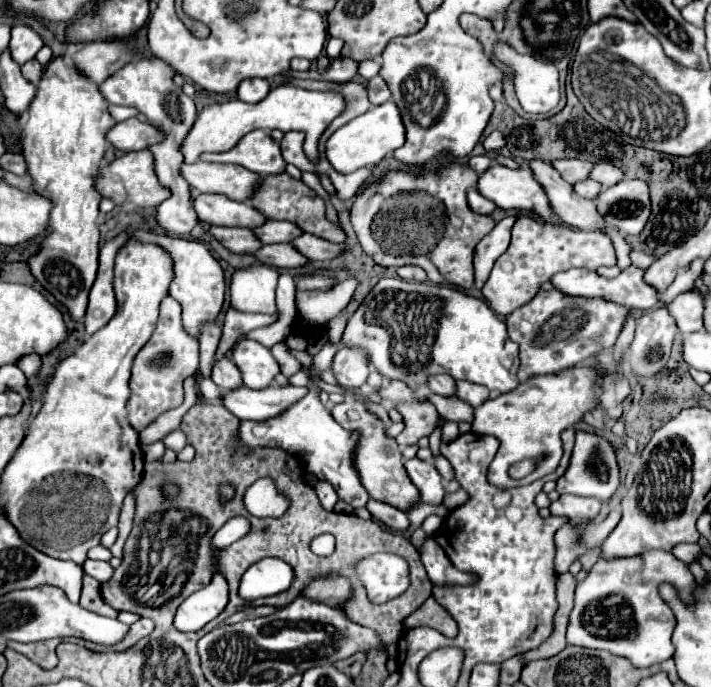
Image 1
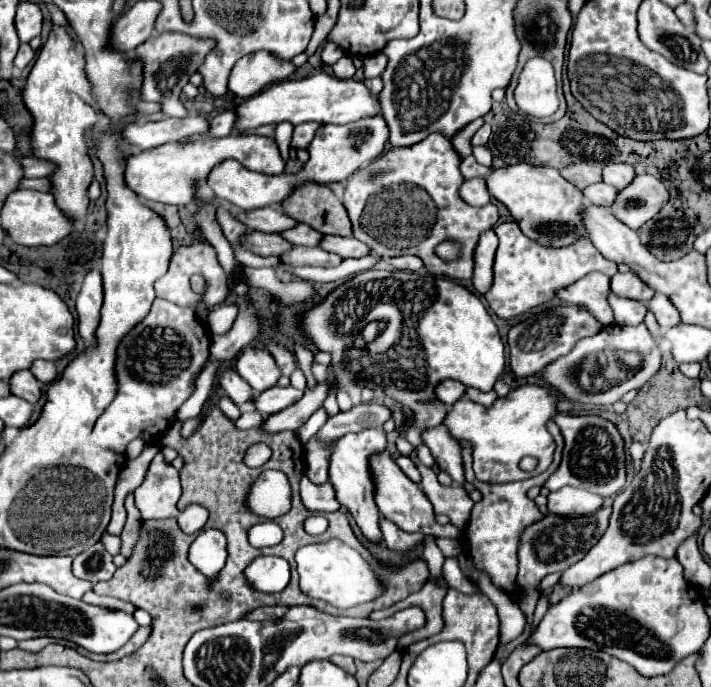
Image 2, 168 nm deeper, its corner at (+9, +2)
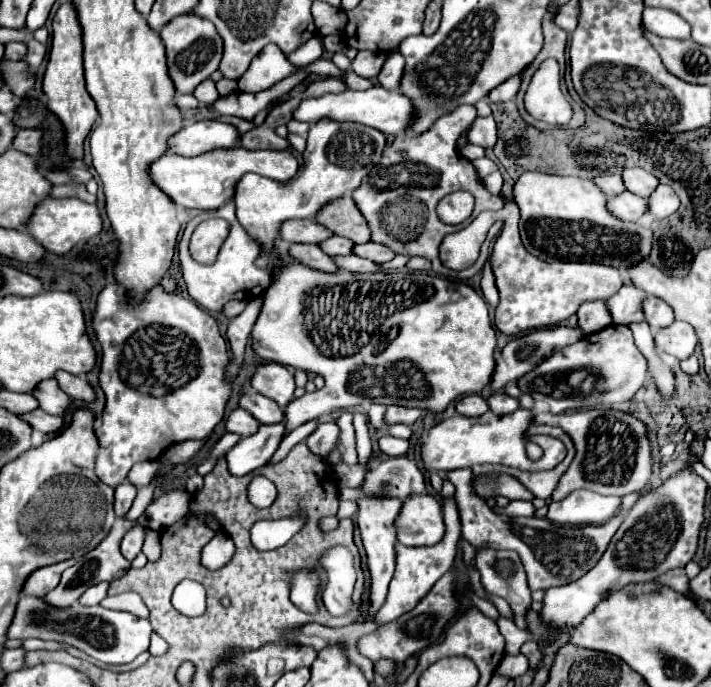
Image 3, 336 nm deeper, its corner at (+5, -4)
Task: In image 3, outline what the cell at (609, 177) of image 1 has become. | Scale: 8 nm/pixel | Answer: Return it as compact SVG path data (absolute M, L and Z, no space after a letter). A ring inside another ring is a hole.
M625 169L623 173L623 179L625 179L625 187L627 191L635 193L635 195L641 195L641 197L649 197L651 191L657 189L659 185L659 179L643 169Z

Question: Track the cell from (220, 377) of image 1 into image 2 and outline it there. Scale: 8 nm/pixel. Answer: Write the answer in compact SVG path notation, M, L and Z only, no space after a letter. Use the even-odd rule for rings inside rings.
M223 369L223 371L219 373L219 377L217 377L217 383L219 383L219 387L221 387L237 405L245 405L245 403L249 403L249 401L255 397L253 389L249 389L249 385L245 385L245 381L243 381L243 379L239 377L239 373L233 371L233 369Z

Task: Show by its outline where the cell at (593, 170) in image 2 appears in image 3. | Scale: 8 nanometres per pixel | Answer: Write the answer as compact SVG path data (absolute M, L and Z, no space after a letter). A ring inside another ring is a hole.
M613 171L613 173L601 173L601 175L595 177L593 181L595 181L595 183L597 183L609 197L615 197L615 195L619 195L619 193L625 191L622 171L621 173L617 173L617 171Z

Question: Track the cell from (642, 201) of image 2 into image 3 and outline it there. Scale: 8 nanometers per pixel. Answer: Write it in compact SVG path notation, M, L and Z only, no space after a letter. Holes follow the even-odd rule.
M659 185L649 197L649 213L657 219L665 219L673 215L679 207L679 197L669 185Z

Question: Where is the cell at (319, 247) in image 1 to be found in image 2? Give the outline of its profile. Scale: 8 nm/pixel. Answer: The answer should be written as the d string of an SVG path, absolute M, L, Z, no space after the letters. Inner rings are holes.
M323 235L319 241L319 247L335 253L339 257L363 257L369 255L369 249L365 243L357 241L355 237L333 237L333 235Z

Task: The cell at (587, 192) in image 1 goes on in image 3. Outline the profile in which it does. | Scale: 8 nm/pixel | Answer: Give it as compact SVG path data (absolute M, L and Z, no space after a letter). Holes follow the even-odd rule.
M629 191L609 199L609 211L613 211L613 215L625 221L639 221L647 213L647 209L649 209L649 201Z

